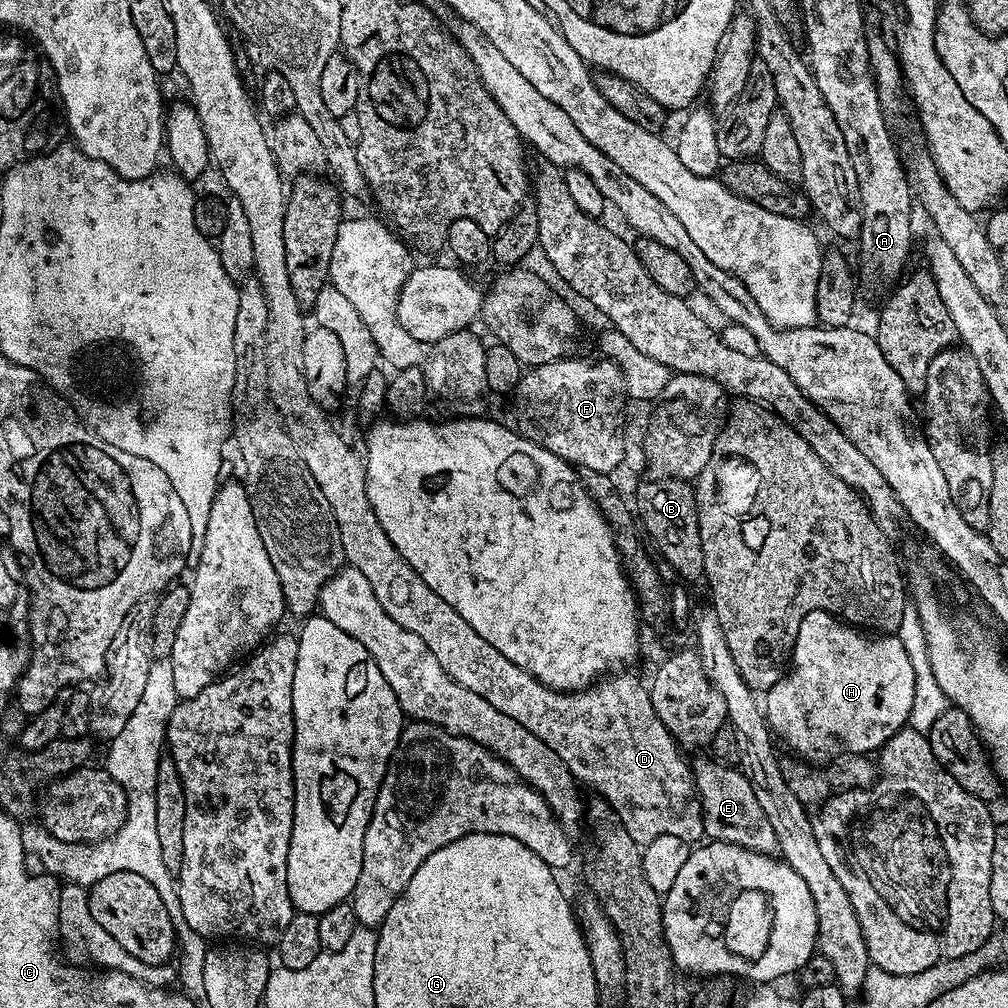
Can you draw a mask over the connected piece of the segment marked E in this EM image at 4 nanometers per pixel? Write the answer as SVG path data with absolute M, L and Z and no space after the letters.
M712 758L694 764L696 794L704 813L704 830L713 841L752 848L752 832L765 831L766 828L764 811L762 806L758 806L758 798L754 798L752 784L744 777L743 771L736 766L727 766L727 763Z

